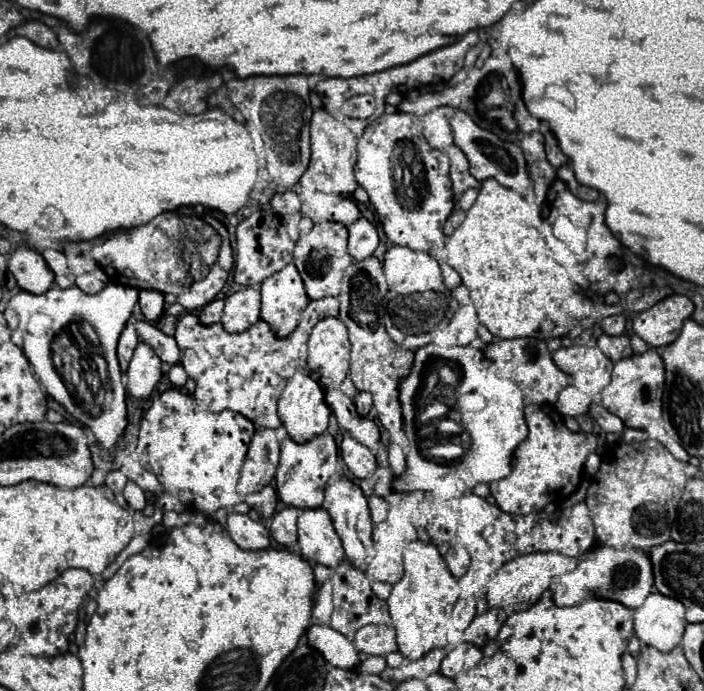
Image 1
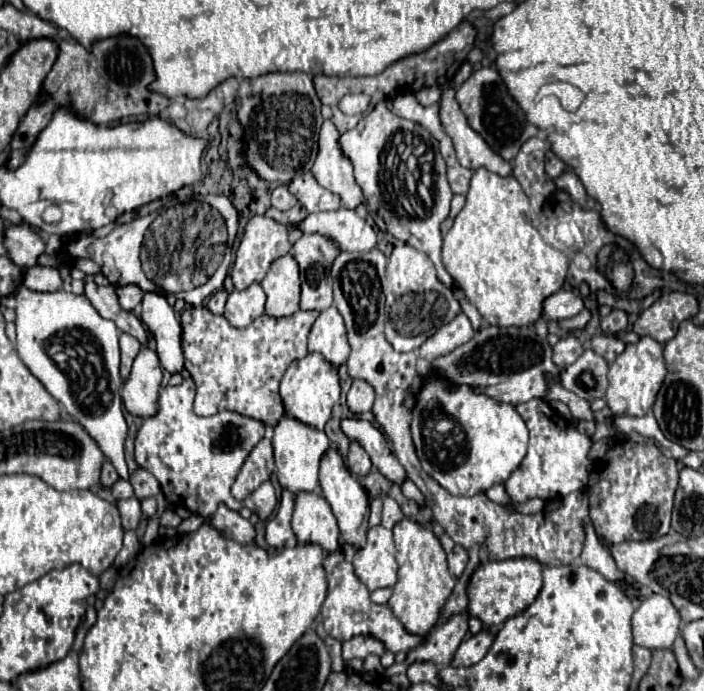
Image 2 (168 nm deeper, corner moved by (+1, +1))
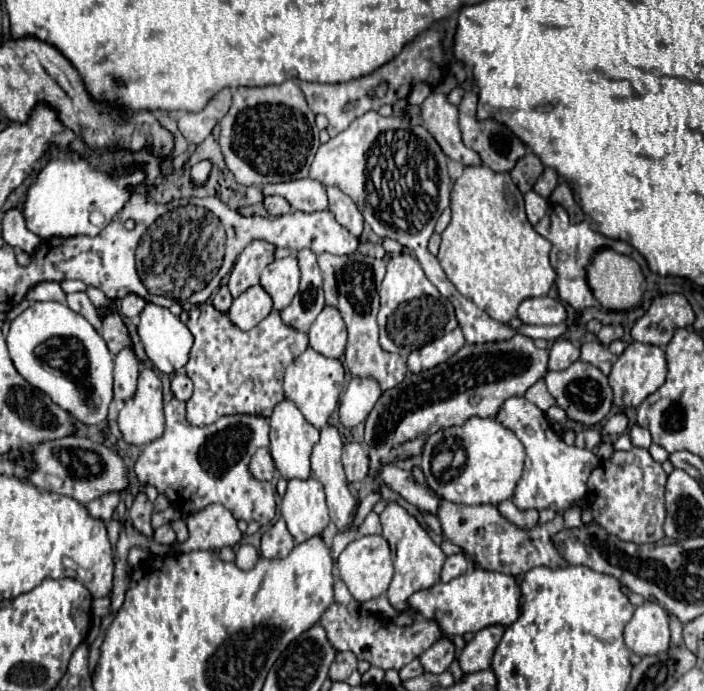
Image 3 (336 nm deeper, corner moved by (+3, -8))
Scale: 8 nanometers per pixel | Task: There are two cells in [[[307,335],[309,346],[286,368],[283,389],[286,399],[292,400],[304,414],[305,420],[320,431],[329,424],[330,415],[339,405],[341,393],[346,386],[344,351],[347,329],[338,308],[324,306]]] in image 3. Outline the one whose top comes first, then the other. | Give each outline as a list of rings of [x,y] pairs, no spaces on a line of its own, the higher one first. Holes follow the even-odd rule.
[[[324,306],[307,332],[309,346],[328,358],[344,360],[347,329],[338,308]]]
[[[310,346],[286,368],[283,378],[286,399],[292,400],[304,414],[305,420],[318,431],[329,424],[330,415],[339,405],[341,393],[346,386],[345,369],[344,360],[323,356]]]

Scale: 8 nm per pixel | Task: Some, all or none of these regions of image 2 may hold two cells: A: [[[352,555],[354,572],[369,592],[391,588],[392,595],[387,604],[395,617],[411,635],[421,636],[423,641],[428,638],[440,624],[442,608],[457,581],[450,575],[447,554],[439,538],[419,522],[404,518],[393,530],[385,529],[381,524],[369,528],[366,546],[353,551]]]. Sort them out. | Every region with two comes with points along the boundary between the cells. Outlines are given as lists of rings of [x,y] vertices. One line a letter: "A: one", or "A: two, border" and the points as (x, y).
A: two, border (393, 530), (392, 538), (398, 568), (397, 579), (393, 584), (393, 588)

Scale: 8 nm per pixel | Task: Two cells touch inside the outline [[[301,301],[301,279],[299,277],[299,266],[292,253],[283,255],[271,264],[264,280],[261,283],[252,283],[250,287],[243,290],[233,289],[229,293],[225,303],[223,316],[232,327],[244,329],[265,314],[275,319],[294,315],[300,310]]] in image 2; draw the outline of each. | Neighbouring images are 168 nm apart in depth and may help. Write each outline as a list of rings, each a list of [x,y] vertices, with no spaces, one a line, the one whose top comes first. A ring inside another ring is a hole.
[[[292,253],[271,264],[261,287],[266,295],[265,315],[278,319],[300,310],[301,279],[298,262]]]
[[[252,283],[243,290],[233,289],[227,297],[223,316],[232,327],[244,329],[265,314],[265,302],[261,283]]]

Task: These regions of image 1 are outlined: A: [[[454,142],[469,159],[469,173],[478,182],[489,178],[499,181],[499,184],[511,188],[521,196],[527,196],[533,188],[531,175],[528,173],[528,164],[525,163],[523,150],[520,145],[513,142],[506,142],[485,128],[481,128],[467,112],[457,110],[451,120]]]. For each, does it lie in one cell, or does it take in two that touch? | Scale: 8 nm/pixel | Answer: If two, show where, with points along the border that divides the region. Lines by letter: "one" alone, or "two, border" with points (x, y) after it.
A: one

